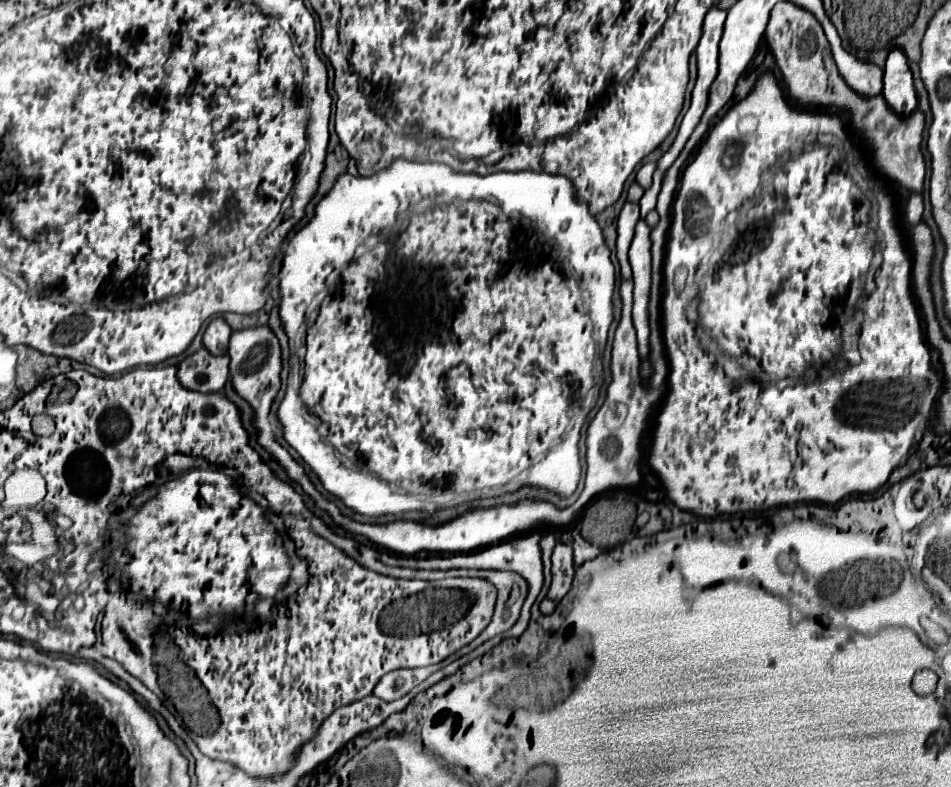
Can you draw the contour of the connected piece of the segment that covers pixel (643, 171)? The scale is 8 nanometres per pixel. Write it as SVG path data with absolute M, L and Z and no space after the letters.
M656 163L644 164L636 175L636 182L640 184L645 190L652 185L653 174L656 170Z

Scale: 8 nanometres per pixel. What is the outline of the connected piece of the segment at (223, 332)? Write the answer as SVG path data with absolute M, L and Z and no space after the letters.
M222 316L214 318L208 328L204 330L204 336L202 336L202 342L204 342L204 348L210 352L210 354L226 354L228 350L228 340L230 340L230 334L232 334L232 328L226 324L226 320Z

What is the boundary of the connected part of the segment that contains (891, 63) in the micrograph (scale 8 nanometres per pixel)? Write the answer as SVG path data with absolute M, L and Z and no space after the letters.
M892 48L888 52L888 60L884 64L884 88L882 96L888 106L900 116L908 116L916 108L916 90L912 70L908 66L908 58L904 58L904 50Z

